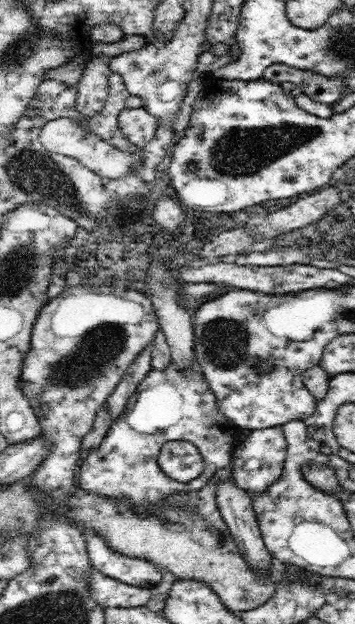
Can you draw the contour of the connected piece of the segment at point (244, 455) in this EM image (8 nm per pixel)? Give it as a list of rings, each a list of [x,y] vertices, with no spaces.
[[[282,426],[248,431],[248,437],[235,449],[229,474],[234,483],[249,494],[266,491],[276,479],[280,479],[287,455],[287,441]]]

